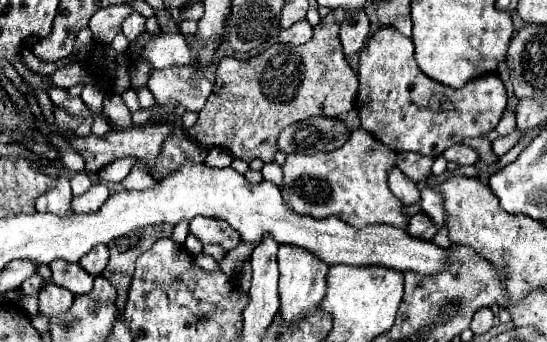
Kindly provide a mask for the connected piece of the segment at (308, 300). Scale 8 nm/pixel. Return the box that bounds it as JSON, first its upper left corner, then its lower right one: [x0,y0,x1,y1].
[278,246,328,322]

